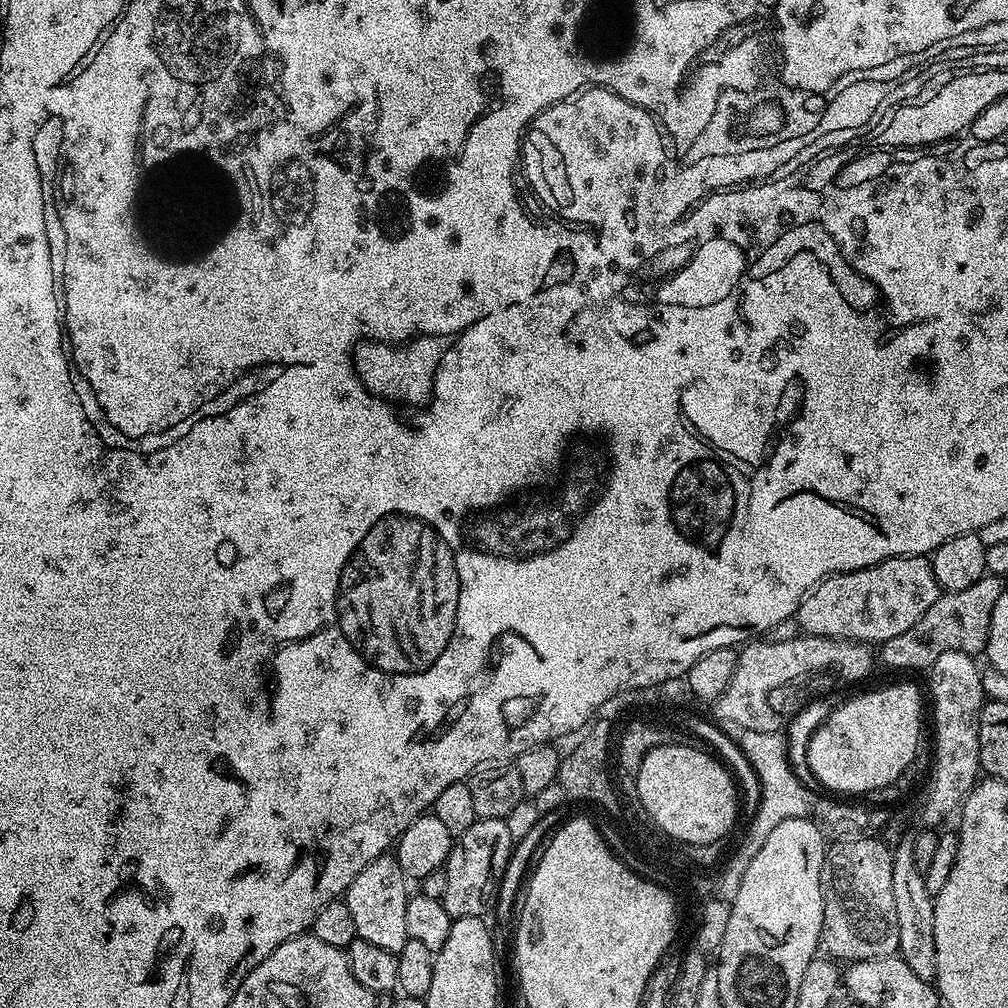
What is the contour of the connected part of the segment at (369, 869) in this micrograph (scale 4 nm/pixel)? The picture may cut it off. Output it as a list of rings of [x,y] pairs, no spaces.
[[[385,854],[374,858],[374,862],[367,864],[350,882],[344,891],[343,902],[350,906],[350,914],[354,918],[354,930],[357,937],[382,950],[400,953],[408,942],[406,930],[406,906],[410,895],[410,881],[405,876],[402,866],[398,866],[395,855]]]

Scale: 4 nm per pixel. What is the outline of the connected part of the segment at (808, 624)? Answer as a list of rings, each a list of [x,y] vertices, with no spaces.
[[[891,556],[889,560],[872,564],[869,568],[837,572],[834,576],[828,576],[796,607],[795,619],[799,624],[799,631],[806,636],[825,636],[879,646],[905,630],[910,630],[910,626],[914,626],[914,622],[918,622],[922,614],[926,614],[926,610],[934,606],[941,594],[941,586],[935,578],[932,561],[928,556]]]

